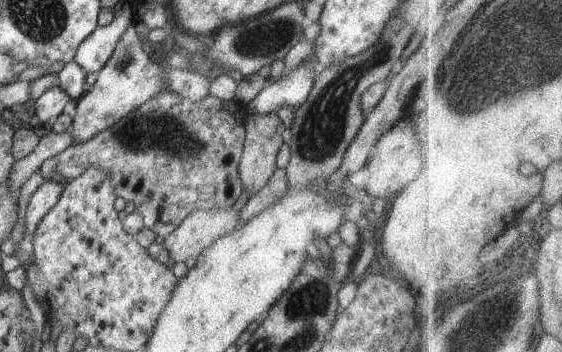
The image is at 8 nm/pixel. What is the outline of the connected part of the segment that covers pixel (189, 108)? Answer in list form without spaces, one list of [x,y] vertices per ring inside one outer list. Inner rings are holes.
[[[172,91],[155,94],[151,100],[141,104],[137,110],[127,114],[94,138],[74,144],[57,155],[57,172],[67,181],[74,180],[90,168],[105,170],[111,178],[115,196],[134,203],[133,212],[142,216],[144,227],[151,230],[159,240],[165,239],[183,222],[193,210],[205,206],[229,208],[237,202],[243,189],[239,162],[245,143],[244,119],[246,106],[237,99],[229,101],[216,97],[189,101]]]

